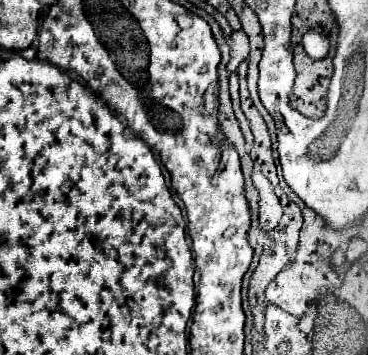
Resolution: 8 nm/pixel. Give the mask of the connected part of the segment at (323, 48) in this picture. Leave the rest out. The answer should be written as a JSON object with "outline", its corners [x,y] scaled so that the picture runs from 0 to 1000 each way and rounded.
{"outline":[[[851,82],[840,87],[829,104],[823,104],[823,132],[834,144],[840,161],[851,166],[878,166],[889,155],[889,138],[894,138],[894,121],[889,110],[878,104],[878,93],[867,82]]]}

